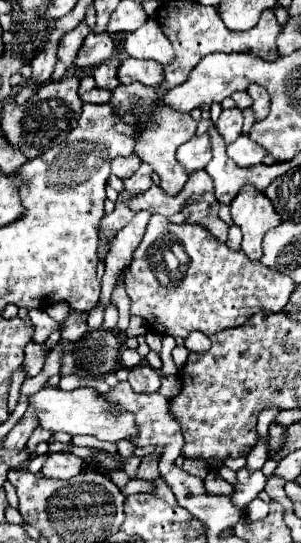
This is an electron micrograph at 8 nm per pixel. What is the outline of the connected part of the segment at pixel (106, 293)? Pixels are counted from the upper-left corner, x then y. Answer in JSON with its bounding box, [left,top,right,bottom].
[97,210,152,304]

